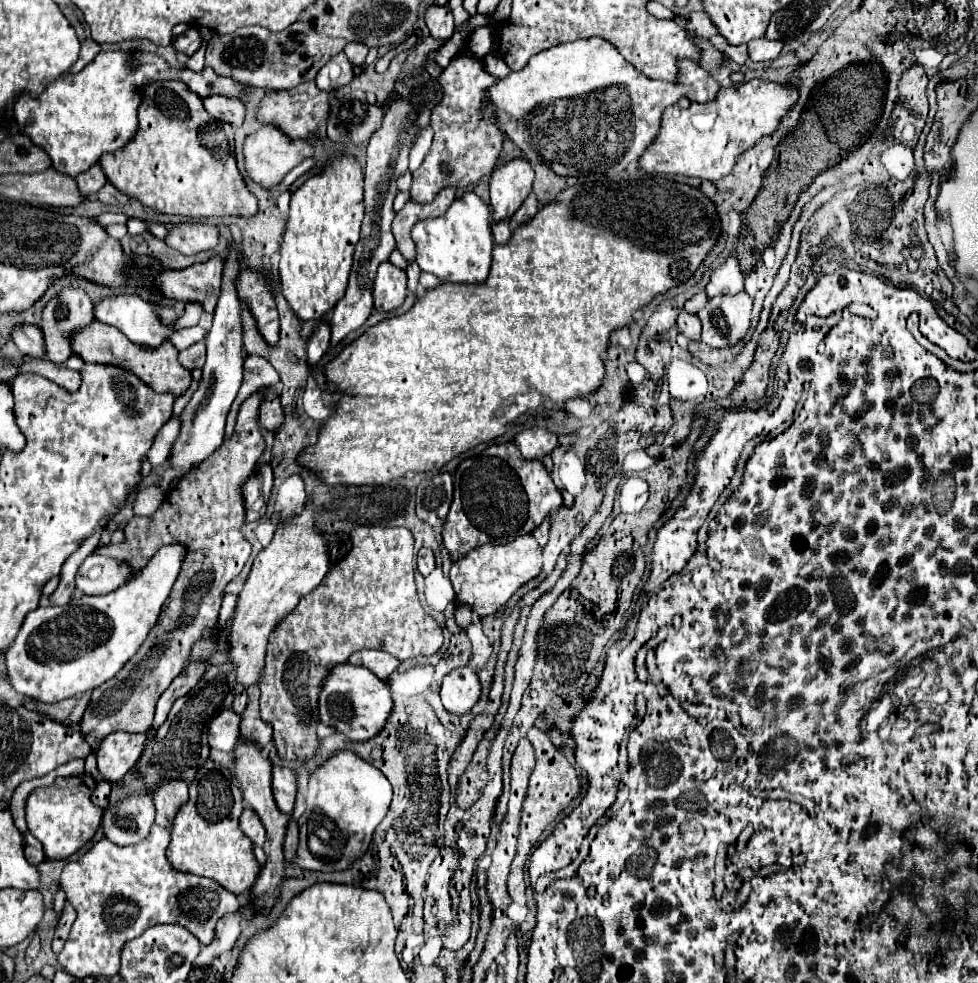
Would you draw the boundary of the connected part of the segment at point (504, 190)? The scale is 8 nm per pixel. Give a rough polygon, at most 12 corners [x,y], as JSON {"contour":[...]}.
{"contour":[[525,158],[489,178],[493,220],[511,218],[531,192]]}

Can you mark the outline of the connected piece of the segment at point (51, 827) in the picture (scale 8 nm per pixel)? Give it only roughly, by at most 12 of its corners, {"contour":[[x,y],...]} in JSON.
{"contour":[[89,774],[57,778],[25,804],[49,860],[79,852],[101,826]]}

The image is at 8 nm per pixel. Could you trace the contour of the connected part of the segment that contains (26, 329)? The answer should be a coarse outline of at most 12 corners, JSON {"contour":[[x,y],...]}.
{"contour":[[35,324],[13,326],[21,354],[45,354],[43,332]]}

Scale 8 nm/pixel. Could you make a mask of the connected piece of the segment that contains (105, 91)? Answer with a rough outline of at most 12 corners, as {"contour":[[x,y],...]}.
{"contour":[[99,52],[21,96],[19,132],[77,176],[137,132],[135,94],[183,80],[201,98],[243,84],[157,54]]}

